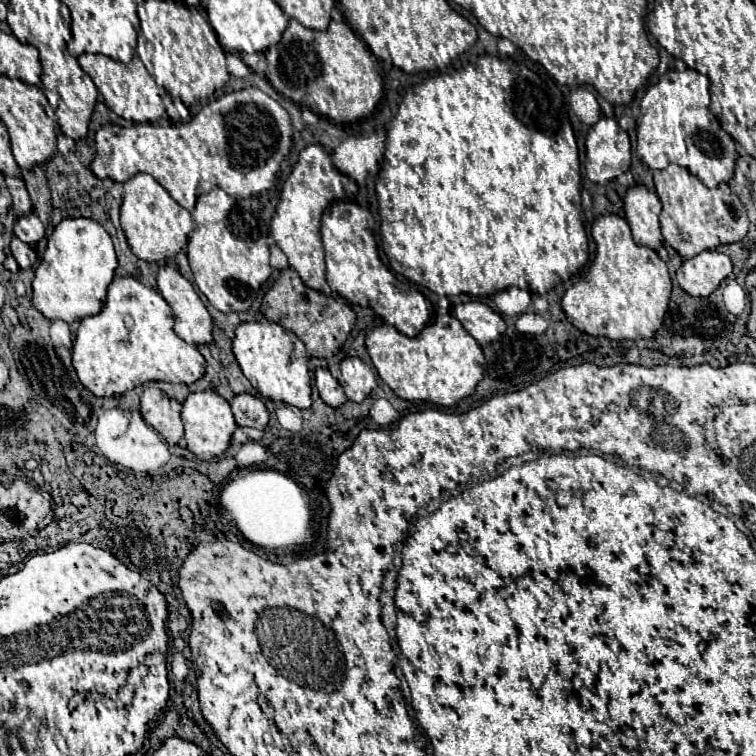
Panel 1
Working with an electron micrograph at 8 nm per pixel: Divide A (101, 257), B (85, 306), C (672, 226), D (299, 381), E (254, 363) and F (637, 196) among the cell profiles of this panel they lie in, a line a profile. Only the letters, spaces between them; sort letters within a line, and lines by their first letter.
A B
C
D E
F

